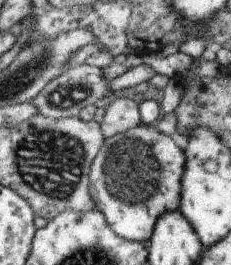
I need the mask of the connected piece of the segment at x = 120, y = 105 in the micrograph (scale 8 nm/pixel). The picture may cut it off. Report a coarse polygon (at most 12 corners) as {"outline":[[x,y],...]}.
{"outline":[[125,95],[105,106],[104,138],[140,122],[138,103]]}

